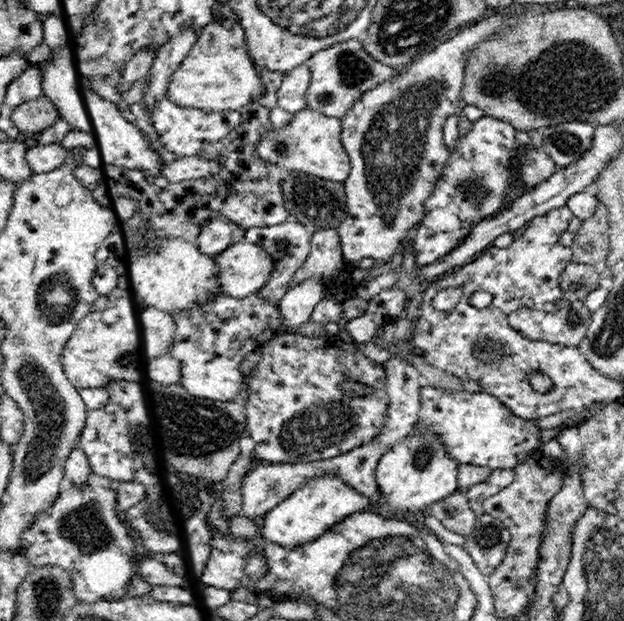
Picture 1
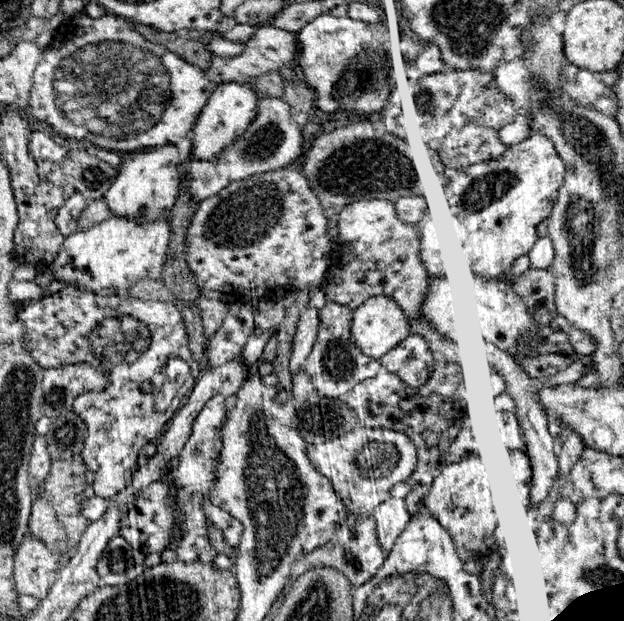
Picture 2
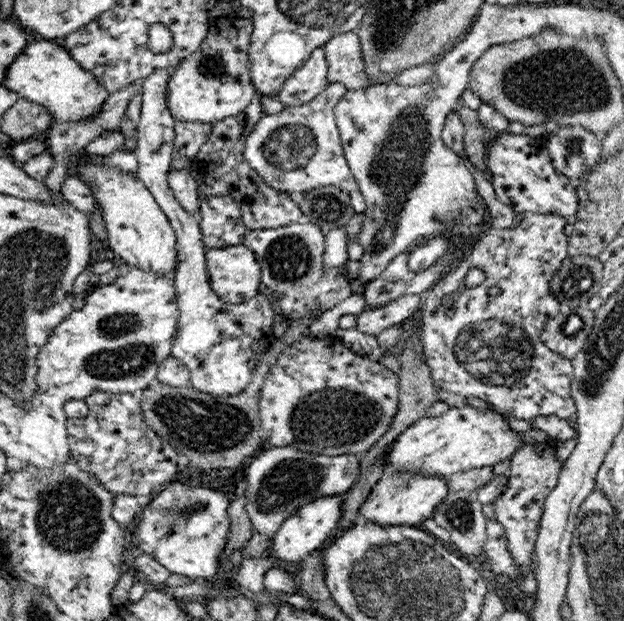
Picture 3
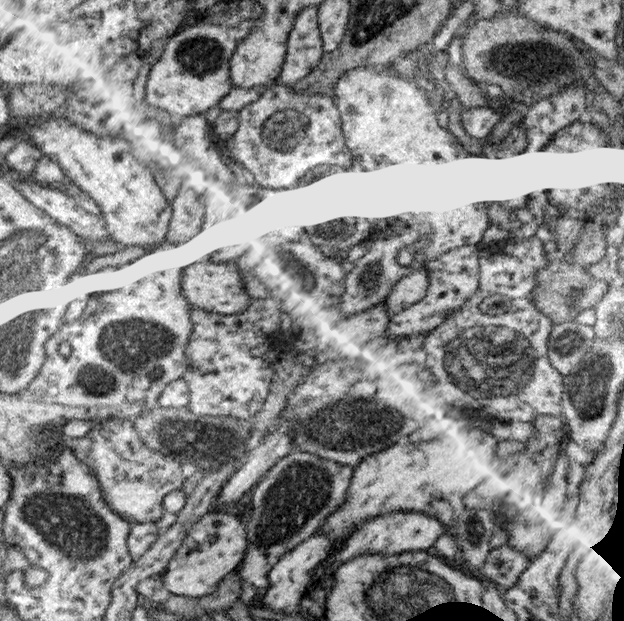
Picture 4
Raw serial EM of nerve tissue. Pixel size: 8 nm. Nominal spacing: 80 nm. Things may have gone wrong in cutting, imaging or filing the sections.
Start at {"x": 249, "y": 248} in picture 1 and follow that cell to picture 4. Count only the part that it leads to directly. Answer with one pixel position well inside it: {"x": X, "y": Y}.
{"x": 213, "y": 287}

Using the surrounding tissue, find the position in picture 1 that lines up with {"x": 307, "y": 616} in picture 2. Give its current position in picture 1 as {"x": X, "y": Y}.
{"x": 411, "y": 27}

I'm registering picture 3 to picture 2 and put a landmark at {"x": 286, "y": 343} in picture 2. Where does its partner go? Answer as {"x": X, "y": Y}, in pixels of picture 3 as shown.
{"x": 332, "y": 287}

